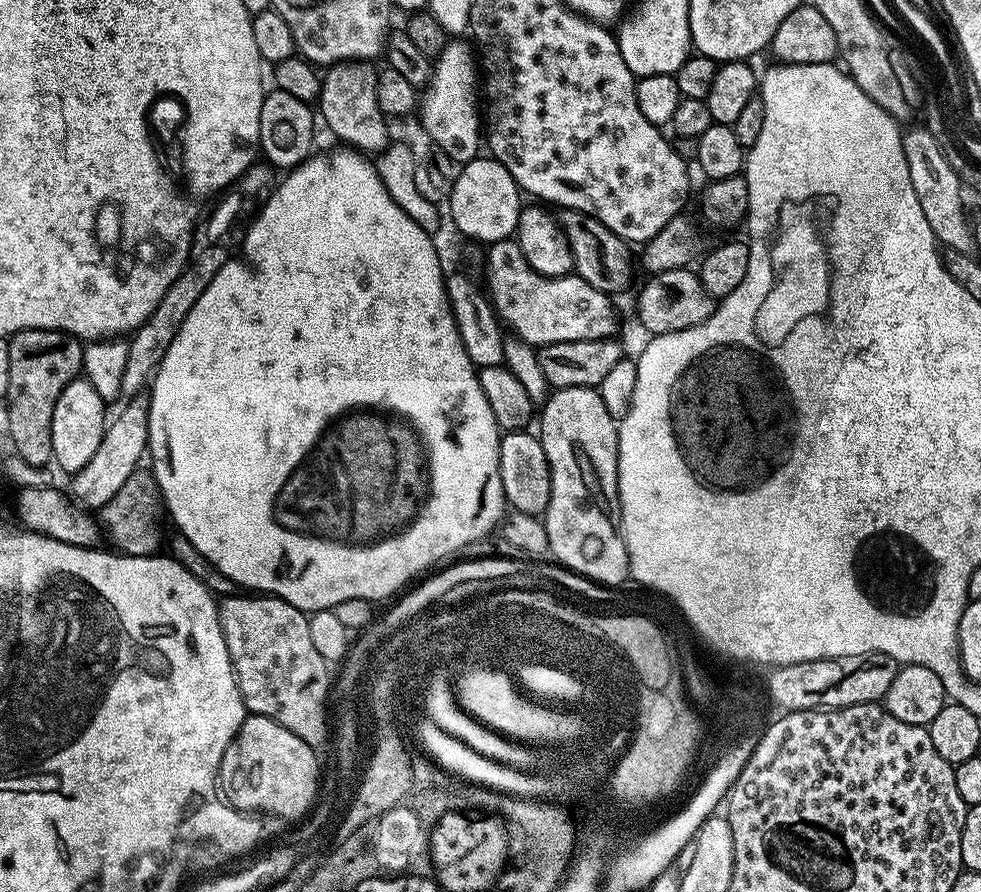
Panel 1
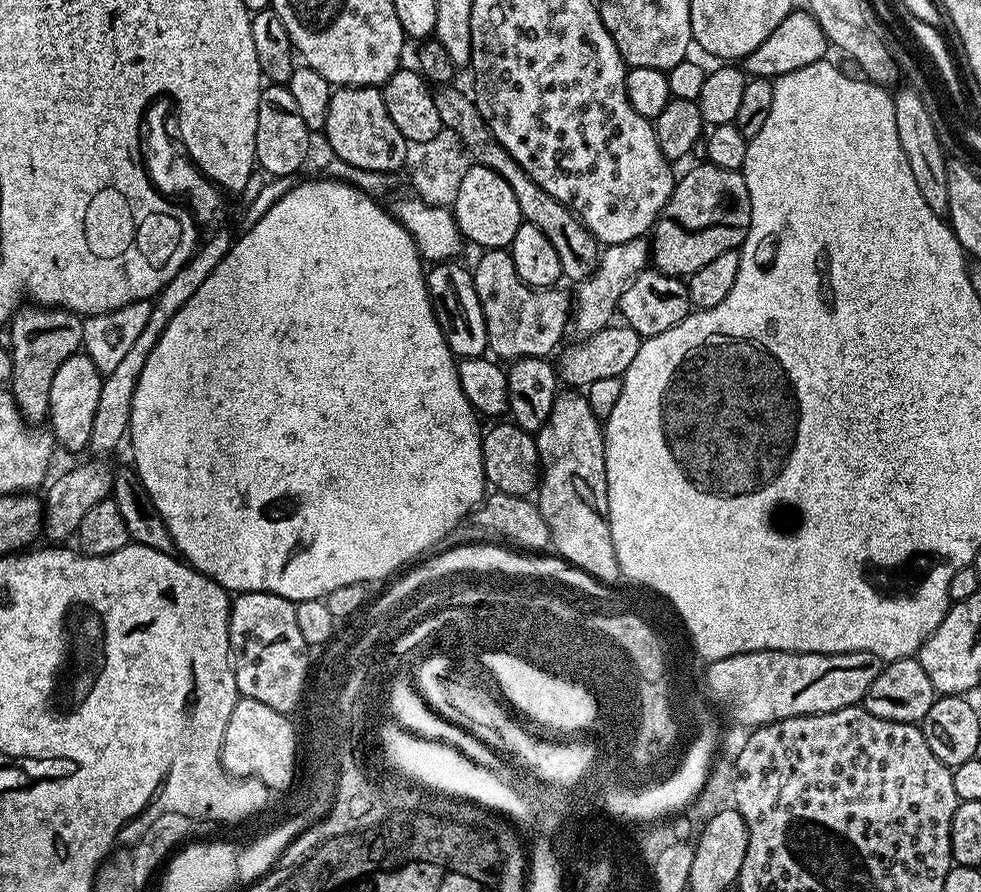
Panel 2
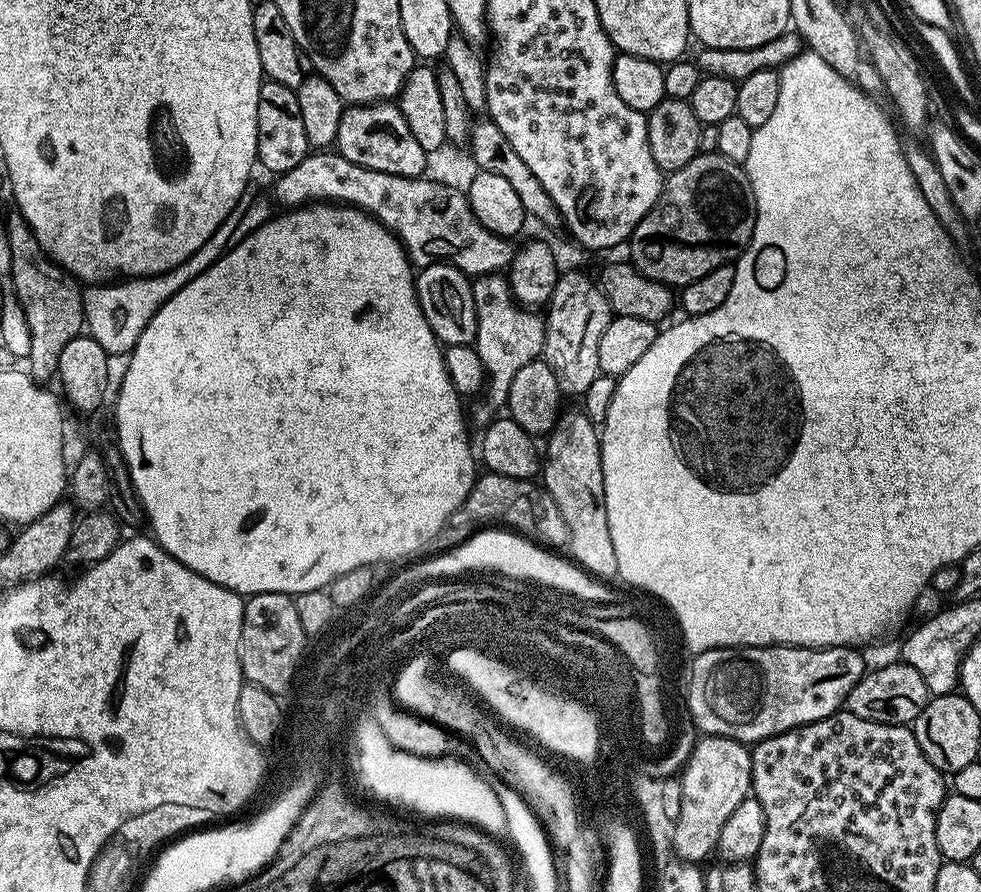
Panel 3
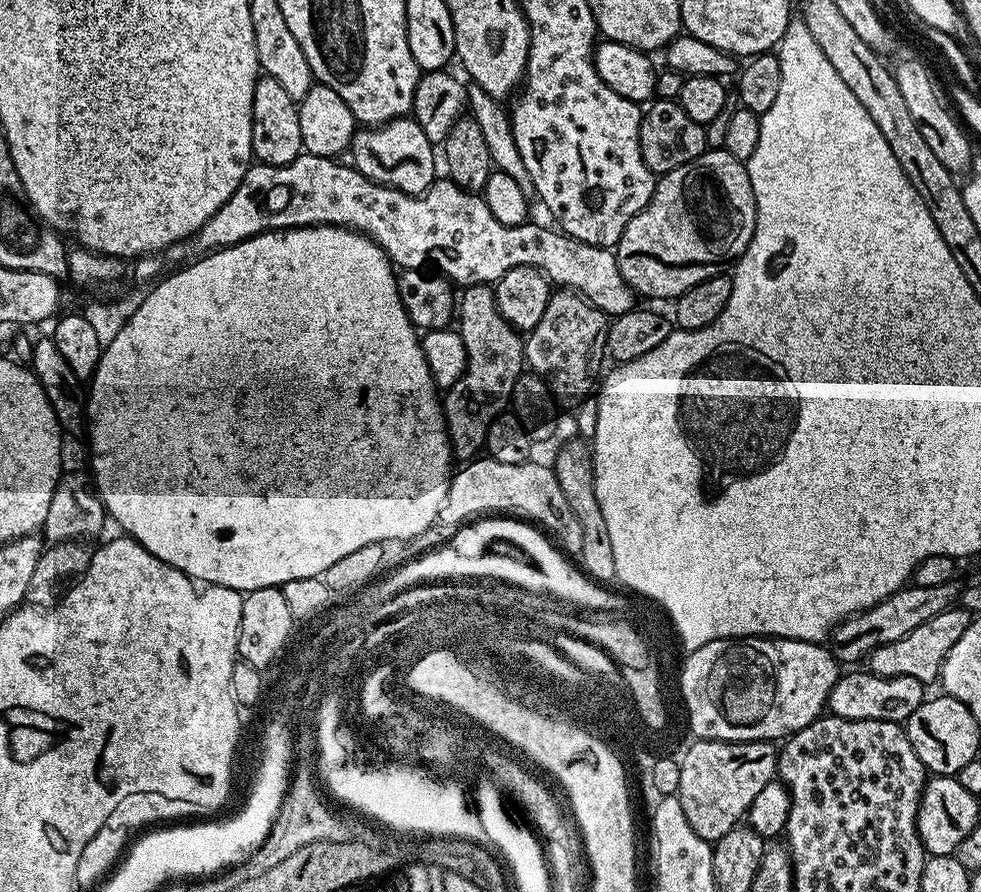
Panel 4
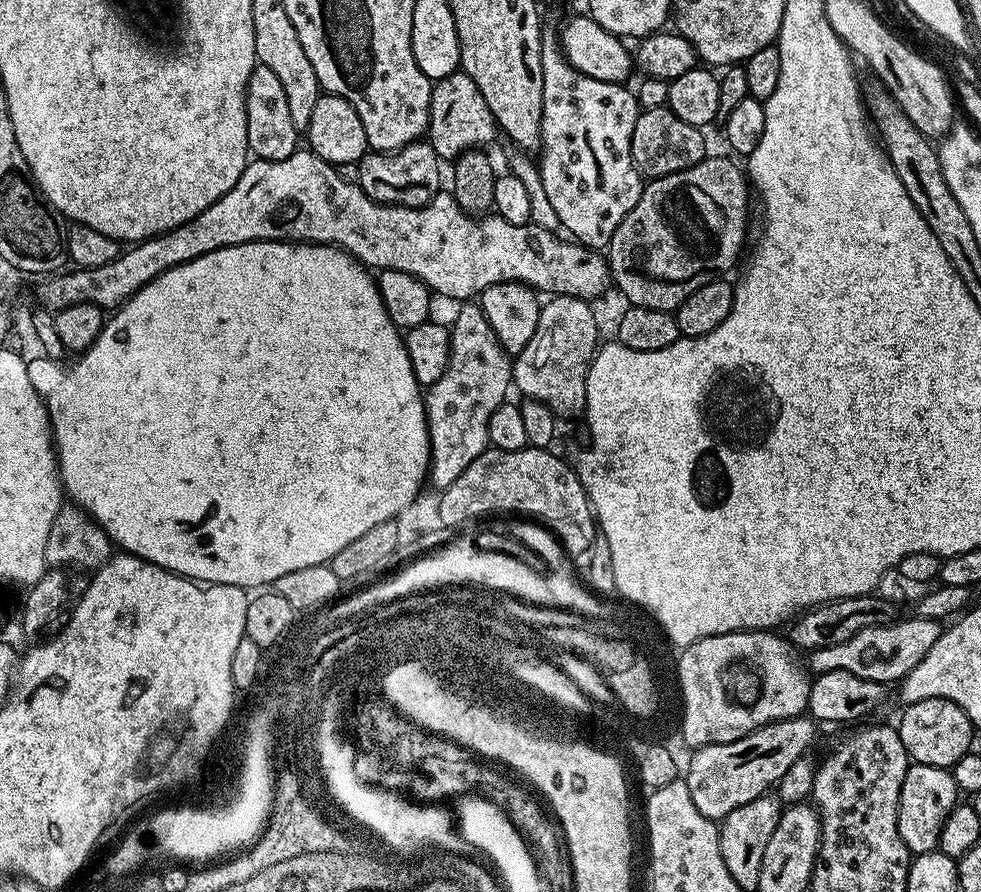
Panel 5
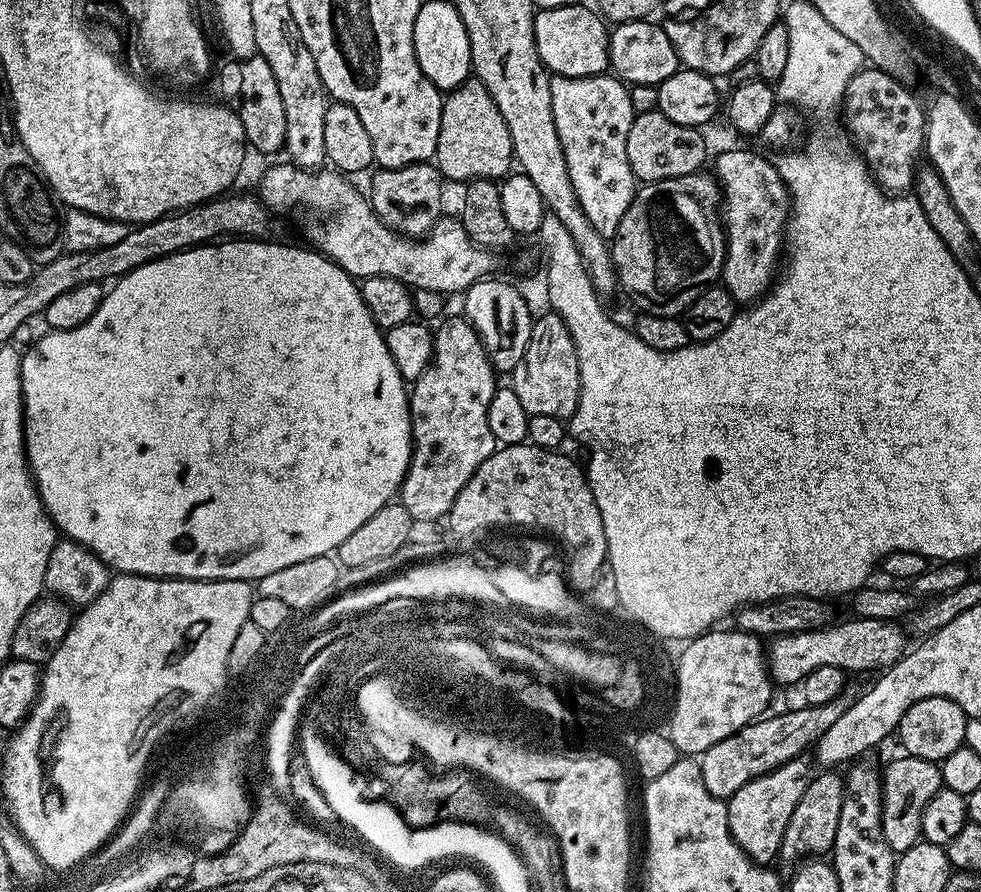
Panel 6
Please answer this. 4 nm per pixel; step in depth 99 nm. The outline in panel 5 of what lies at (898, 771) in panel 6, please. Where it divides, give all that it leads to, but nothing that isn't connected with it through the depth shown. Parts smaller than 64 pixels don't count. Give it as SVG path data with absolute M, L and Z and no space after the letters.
M913 763L908 776L902 778L902 794L898 794L898 834L902 834L902 842L906 842L908 851L916 856L937 851L940 831L944 829L949 814L956 810L957 803L958 789L949 769Z

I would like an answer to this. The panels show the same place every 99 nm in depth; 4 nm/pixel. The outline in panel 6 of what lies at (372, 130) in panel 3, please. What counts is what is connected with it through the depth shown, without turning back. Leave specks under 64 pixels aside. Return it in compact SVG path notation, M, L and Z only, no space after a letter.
M435 163L411 164L401 168L380 168L373 171L371 176L372 209L378 214L378 218L382 218L382 222L386 222L386 226L392 228L393 232L400 232L403 236L423 238L442 218L440 207L444 204L443 186L445 185L442 183L440 169Z

